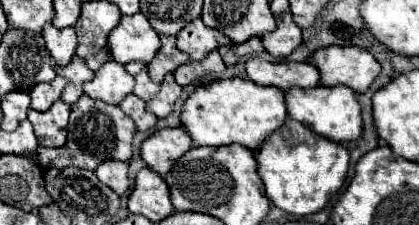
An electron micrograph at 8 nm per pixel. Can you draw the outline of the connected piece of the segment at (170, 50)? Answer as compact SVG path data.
M162 35L160 39L162 39L162 47L160 47L158 55L154 57L154 61L148 65L148 73L154 83L162 83L166 73L174 73L176 67L190 61L190 57L186 53L176 49L176 37Z

